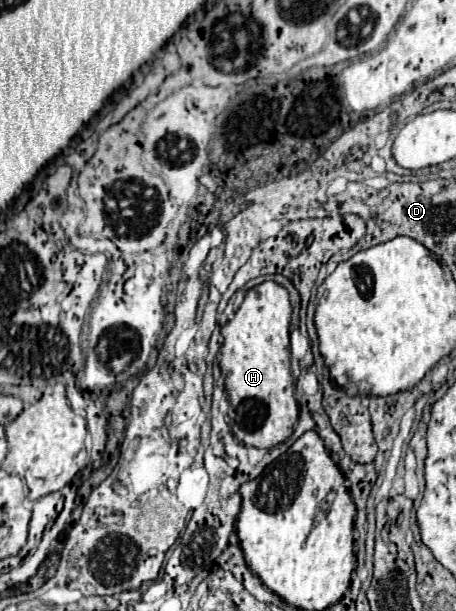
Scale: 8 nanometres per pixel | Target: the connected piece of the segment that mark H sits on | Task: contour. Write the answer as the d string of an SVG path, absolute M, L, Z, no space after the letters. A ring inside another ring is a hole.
M264 281L246 293L234 319L220 329L224 337L224 345L220 349L220 369L222 375L226 375L224 385L232 407L228 415L230 427L244 445L272 449L292 435L294 423L298 421L298 403L294 399L294 379L290 373L290 313L292 305L288 291L274 281Z

